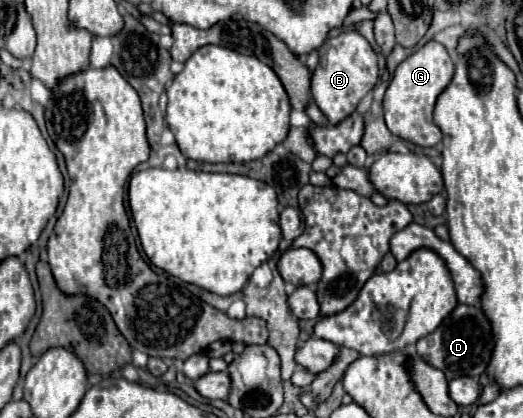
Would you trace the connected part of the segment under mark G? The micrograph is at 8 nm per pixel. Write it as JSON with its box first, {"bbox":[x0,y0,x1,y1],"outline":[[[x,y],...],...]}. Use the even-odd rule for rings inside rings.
{"bbox":[384,40,454,148],"outline":[[[436,40],[426,42],[406,60],[402,60],[384,96],[384,114],[388,130],[394,136],[400,136],[402,140],[408,140],[416,146],[428,146],[428,148],[438,146],[442,140],[442,132],[432,122],[432,110],[440,92],[450,84],[452,74],[454,74],[454,62],[450,60],[446,48]]]}

